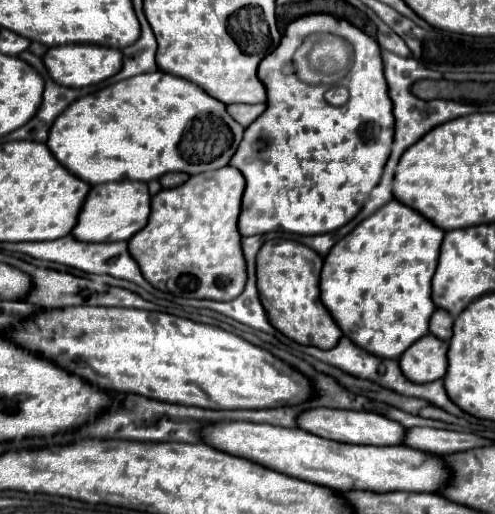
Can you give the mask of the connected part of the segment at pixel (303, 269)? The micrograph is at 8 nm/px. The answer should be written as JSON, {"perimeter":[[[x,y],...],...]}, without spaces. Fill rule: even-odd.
{"perimeter":[[[273,239],[263,243],[257,255],[257,289],[261,305],[271,325],[285,337],[301,343],[315,345],[319,349],[333,349],[341,339],[341,331],[331,323],[329,311],[319,299],[319,273],[323,259],[309,247],[289,241]]]}

